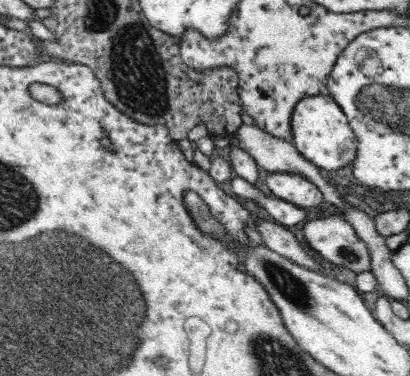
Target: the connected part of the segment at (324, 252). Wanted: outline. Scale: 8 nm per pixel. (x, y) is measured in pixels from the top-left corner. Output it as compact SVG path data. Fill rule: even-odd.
M340 214L312 220L303 229L306 241L320 257L354 271L368 271L370 260L364 255L356 230Z

